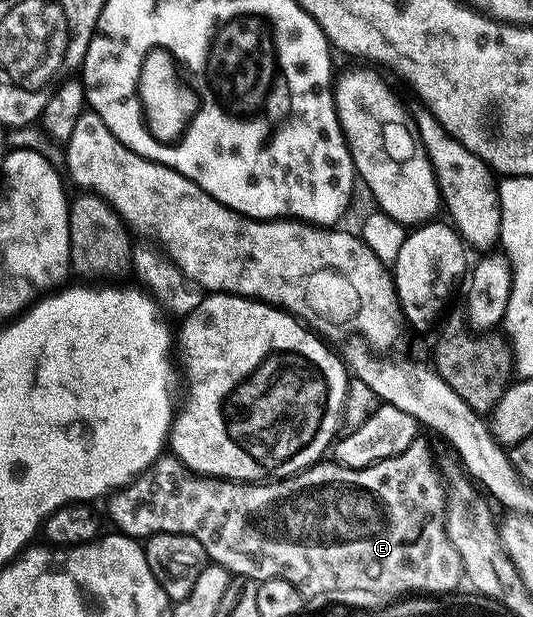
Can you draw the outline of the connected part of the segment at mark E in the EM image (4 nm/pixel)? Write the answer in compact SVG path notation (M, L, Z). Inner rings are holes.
M418 444L407 450L405 454L397 454L388 460L380 460L364 468L348 468L333 460L319 460L298 474L261 482L227 482L225 478L208 478L194 474L178 458L161 456L134 481L113 491L109 495L108 503L110 502L110 518L118 525L115 527L135 540L145 540L151 534L164 532L187 534L200 540L200 544L204 544L204 552L213 565L224 567L225 570L230 571L231 575L254 578L258 583L269 578L283 578L301 592L303 599L310 600L310 598L322 598L325 594L346 594L349 590L359 590L360 593L372 594L371 596L381 596L397 591L403 591L407 596L446 596L457 591L461 587L458 585L463 585L464 575L460 556L451 544L450 537L446 535L447 499L447 487L445 485L442 487L442 478L438 475L433 460L430 459L429 448Z

